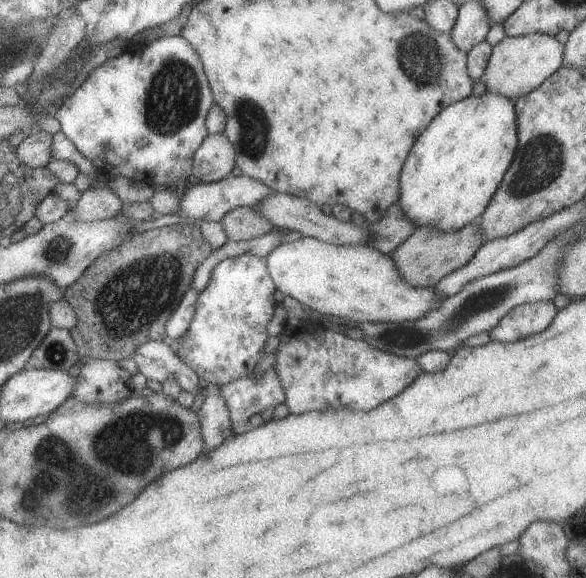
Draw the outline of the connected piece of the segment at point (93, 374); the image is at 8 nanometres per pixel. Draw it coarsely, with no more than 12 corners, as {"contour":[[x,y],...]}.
{"contour":[[116,360],[81,367],[75,396],[116,404],[137,393]]}

